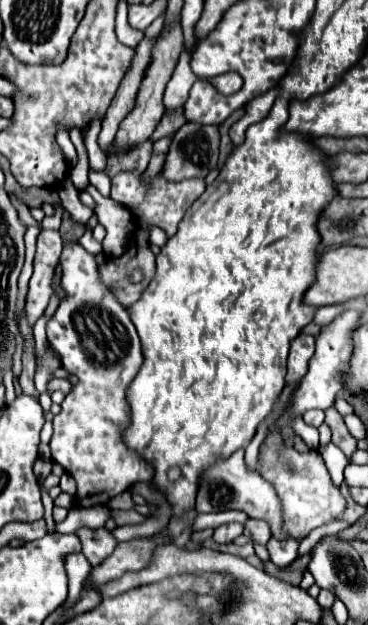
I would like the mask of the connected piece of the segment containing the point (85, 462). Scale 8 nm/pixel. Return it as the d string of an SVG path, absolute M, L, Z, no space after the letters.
M79 243L65 245L61 255L61 265L63 265L61 289L65 297L47 325L47 339L49 339L49 345L61 355L63 367L69 373L73 373L79 381L77 385L73 385L73 389L61 403L61 413L55 415L53 419L51 455L53 455L53 461L63 465L63 469L77 481L77 495L75 495L77 505L93 507L93 505L105 505L111 497L127 491L137 481L151 481L153 477L153 469L141 457L137 457L131 449L127 449L125 443L121 441L121 431L127 425L127 415L129 415L125 389L137 375L143 363L143 355L141 355L141 343L129 319L129 313L115 299L115 295L101 283L99 269L93 255L89 255Z

